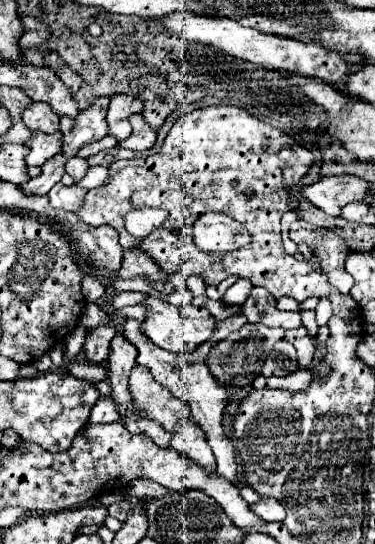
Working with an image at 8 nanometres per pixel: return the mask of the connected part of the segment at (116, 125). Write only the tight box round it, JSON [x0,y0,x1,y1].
[108,95,142,143]

